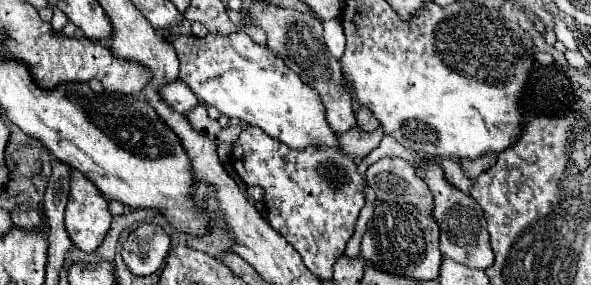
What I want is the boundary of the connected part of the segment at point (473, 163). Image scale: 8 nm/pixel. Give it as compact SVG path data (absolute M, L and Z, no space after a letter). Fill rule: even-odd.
M486 153L486 155L476 157L476 159L462 159L460 163L464 165L464 171L468 171L470 177L476 177L476 175L484 173L486 169L490 169L496 163L496 155L494 153Z

